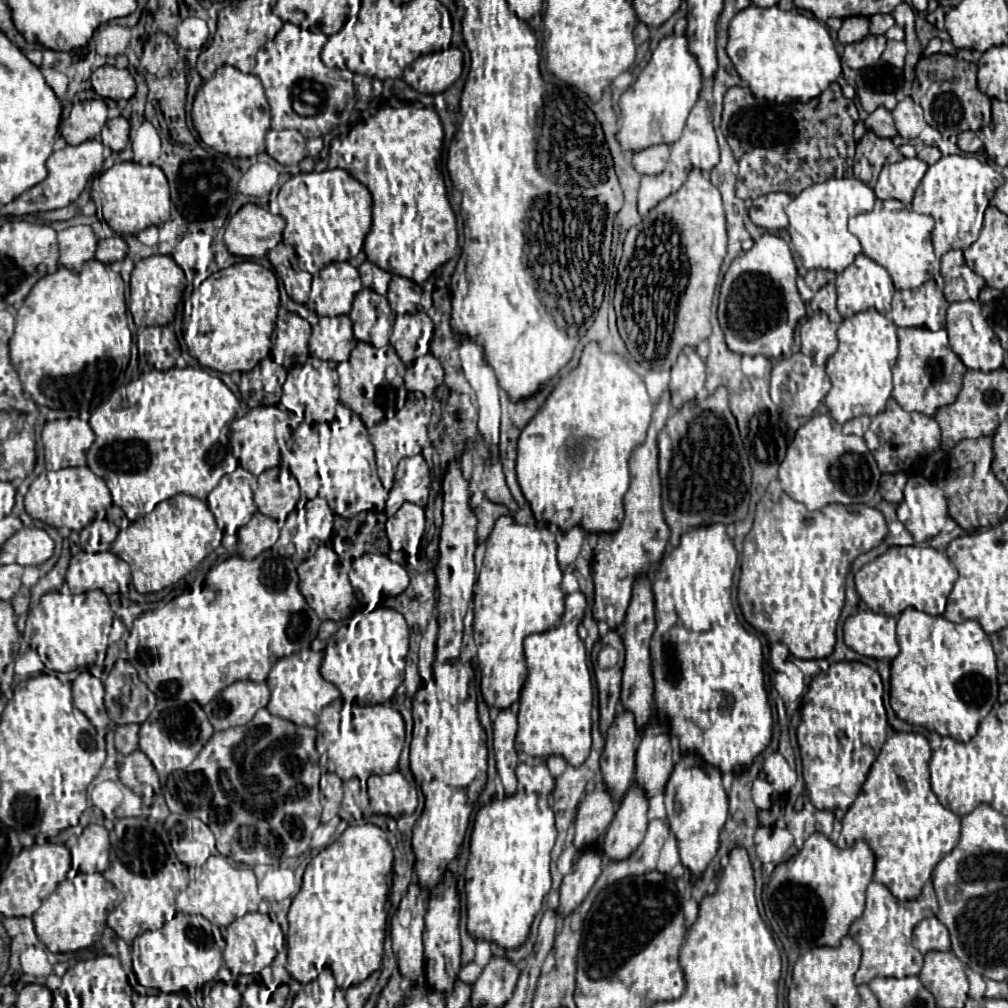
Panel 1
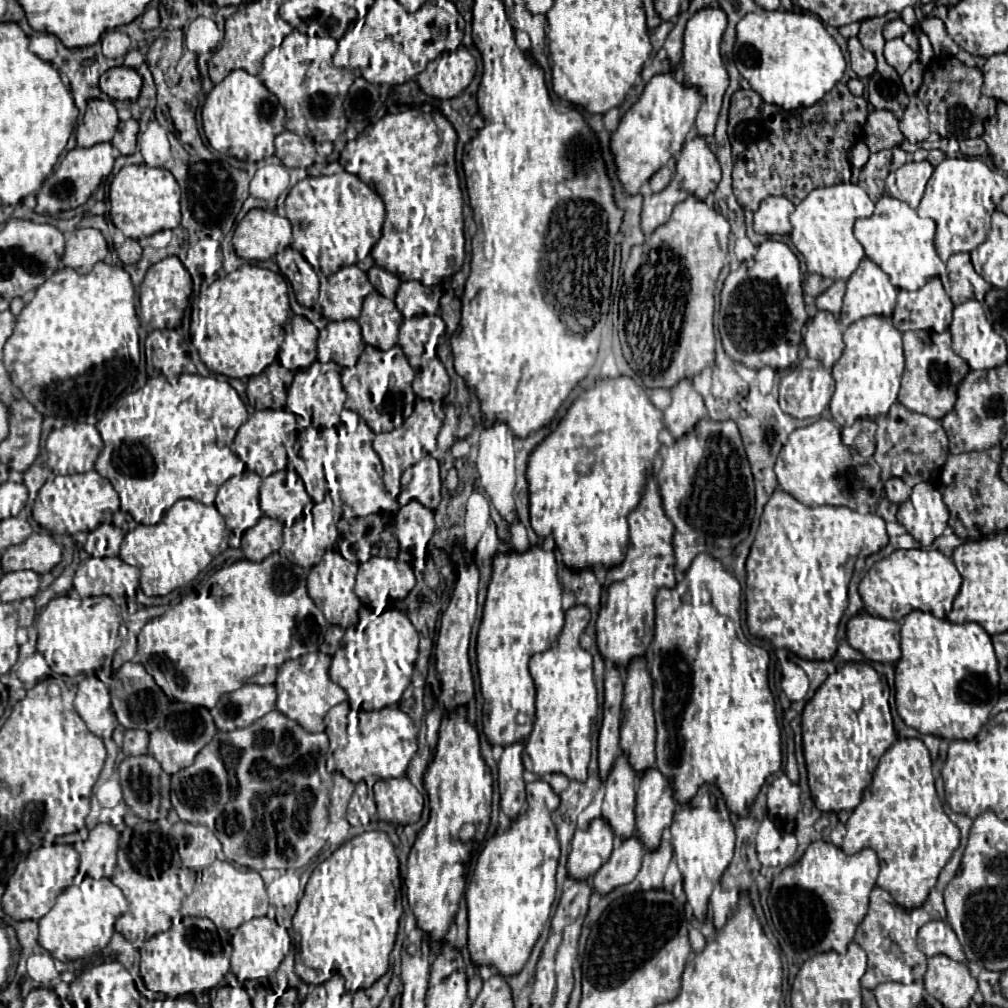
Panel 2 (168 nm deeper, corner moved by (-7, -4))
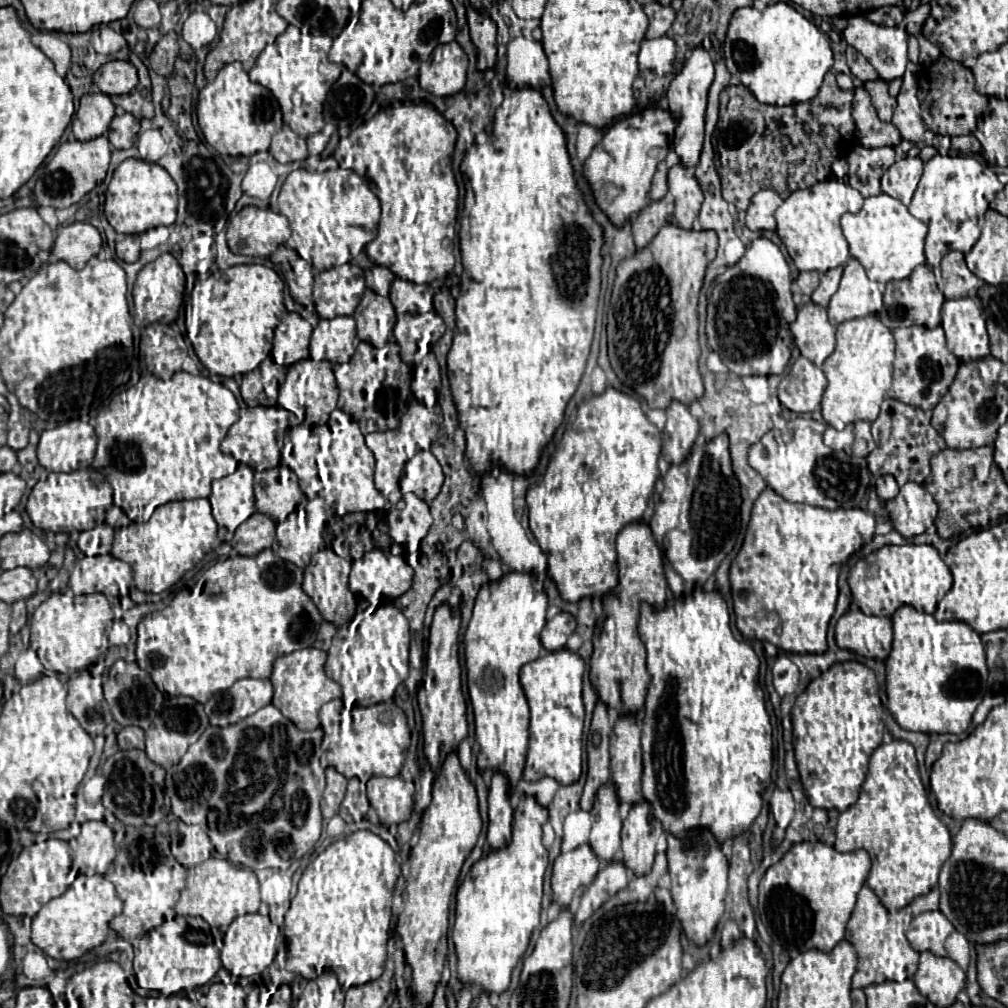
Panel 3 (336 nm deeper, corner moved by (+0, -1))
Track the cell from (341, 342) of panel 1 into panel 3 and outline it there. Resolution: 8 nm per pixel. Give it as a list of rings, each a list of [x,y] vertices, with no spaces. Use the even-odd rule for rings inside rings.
[[[352,317],[320,319],[312,333],[310,357],[314,361],[328,359],[330,363],[348,363],[358,345],[356,323]]]

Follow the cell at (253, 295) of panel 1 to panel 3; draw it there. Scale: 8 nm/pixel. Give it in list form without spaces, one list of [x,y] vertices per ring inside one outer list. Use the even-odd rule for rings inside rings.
[[[234,265],[226,271],[212,273],[204,283],[202,282],[196,282],[189,297],[191,307],[187,307],[185,311],[186,337],[194,353],[210,373],[222,377],[234,377],[254,371],[271,354],[274,329],[286,313],[286,307],[282,303],[284,281],[278,277],[274,269],[264,265]]]

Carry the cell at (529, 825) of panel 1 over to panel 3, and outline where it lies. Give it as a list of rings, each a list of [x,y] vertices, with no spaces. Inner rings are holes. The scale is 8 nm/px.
[[[522,795],[514,809],[512,841],[502,849],[488,851],[470,869],[470,877],[460,883],[456,893],[456,923],[452,939],[458,953],[458,977],[462,983],[480,983],[482,989],[502,993],[510,985],[512,969],[526,953],[530,935],[540,923],[540,903],[544,893],[544,873],[548,867],[548,849],[542,845],[542,825],[548,821],[548,809],[542,807],[536,797]]]

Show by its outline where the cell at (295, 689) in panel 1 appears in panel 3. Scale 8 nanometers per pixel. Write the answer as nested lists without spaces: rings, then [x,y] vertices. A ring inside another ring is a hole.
[[[308,647],[294,651],[287,655],[282,655],[274,661],[274,671],[272,671],[272,685],[274,685],[274,699],[272,705],[282,711],[298,729],[302,731],[312,731],[320,727],[318,711],[324,703],[330,699],[336,699],[342,695],[340,685],[326,677],[324,673],[324,663],[326,663],[326,653],[314,647]]]

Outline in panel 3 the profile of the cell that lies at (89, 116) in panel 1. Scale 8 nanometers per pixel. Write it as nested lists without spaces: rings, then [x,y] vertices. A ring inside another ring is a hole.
[[[92,93],[80,99],[80,107],[72,119],[72,133],[78,141],[90,141],[108,131],[114,117],[114,105],[108,95]]]

